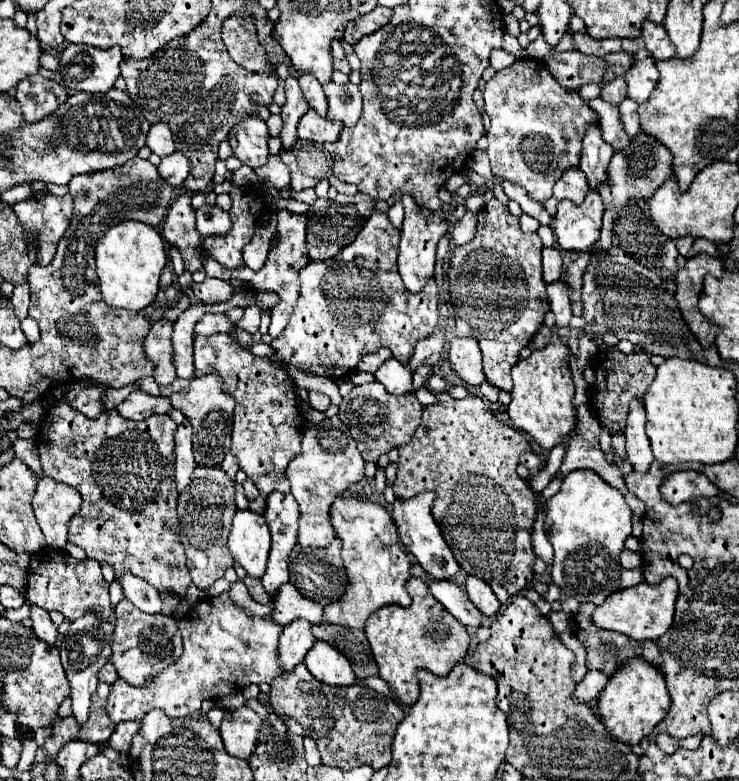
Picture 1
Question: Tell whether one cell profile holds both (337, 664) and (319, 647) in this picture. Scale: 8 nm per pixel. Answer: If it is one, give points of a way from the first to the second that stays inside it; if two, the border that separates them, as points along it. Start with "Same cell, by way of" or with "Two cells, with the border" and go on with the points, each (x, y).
Same cell, by way of (328, 657)

